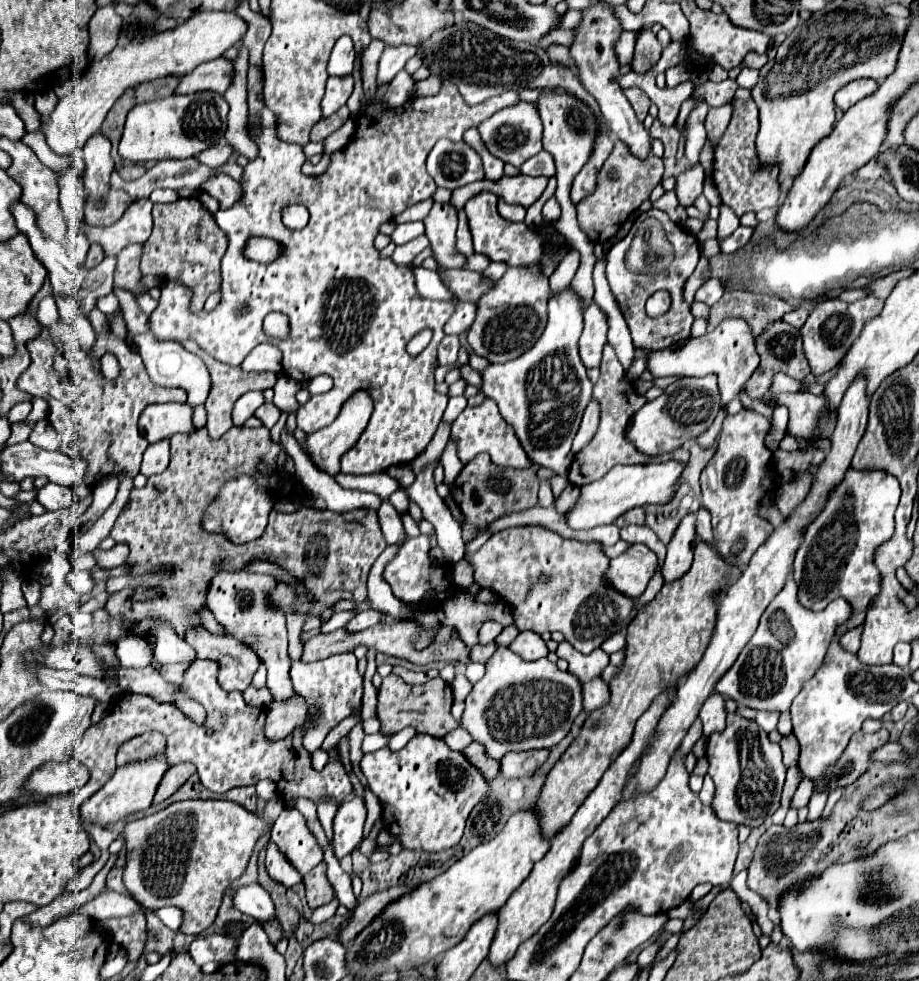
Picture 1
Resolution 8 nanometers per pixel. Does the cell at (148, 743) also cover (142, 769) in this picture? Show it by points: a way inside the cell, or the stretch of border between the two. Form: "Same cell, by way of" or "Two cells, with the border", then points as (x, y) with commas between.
Two cells, with the border (116, 767), (121, 767), (122, 765), (128, 764), (129, 762), (144, 760), (146, 757), (151, 757), (157, 755), (158, 753), (165, 752)

